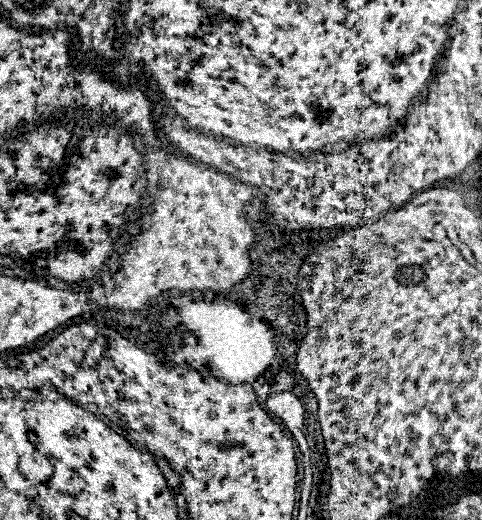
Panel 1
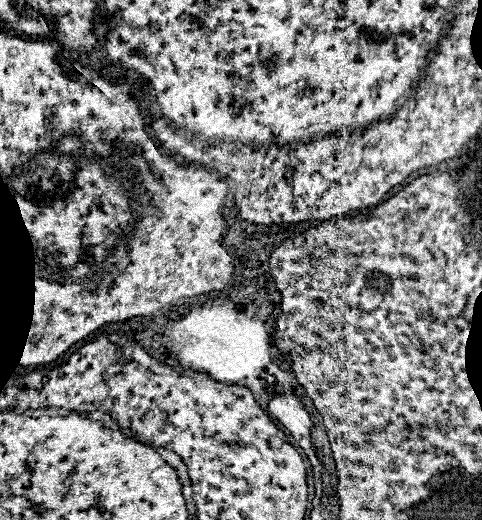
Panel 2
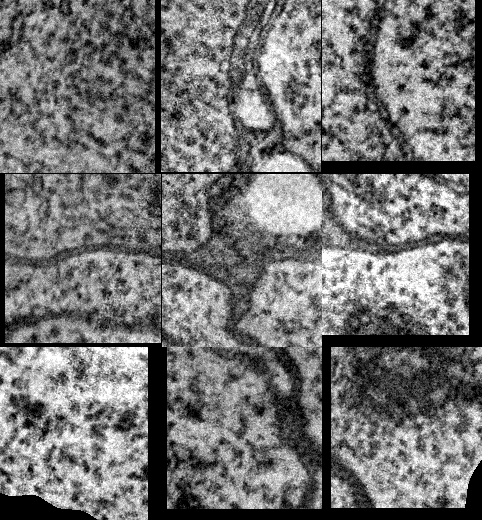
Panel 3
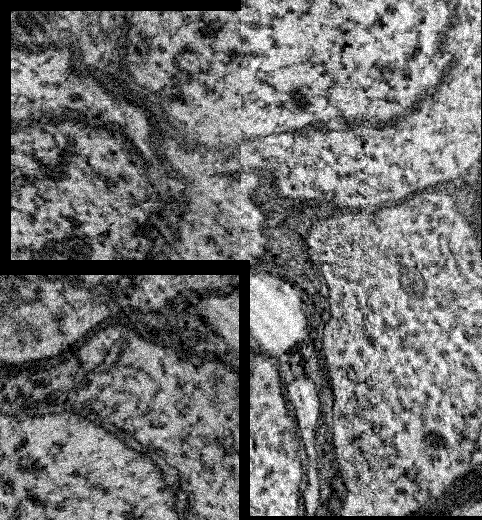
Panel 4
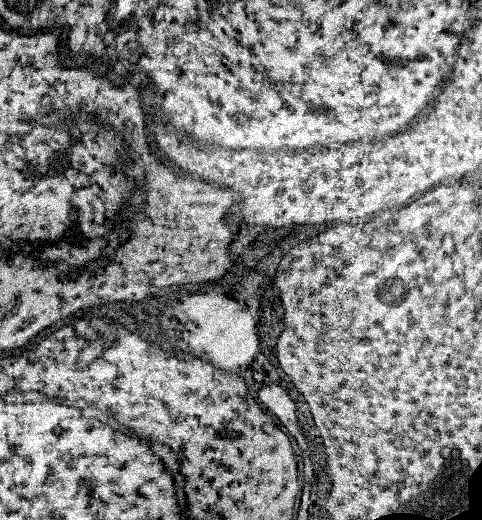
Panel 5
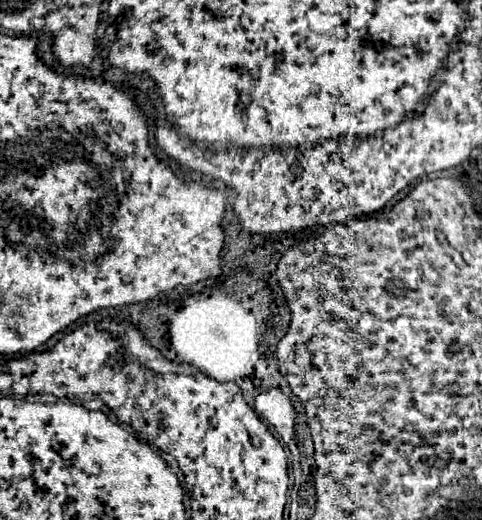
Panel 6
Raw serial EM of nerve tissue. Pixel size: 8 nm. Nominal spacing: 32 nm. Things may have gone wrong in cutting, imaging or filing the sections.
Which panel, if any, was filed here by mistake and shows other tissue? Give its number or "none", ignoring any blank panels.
none

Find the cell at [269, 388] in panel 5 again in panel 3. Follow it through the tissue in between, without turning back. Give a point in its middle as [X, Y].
[252, 112]

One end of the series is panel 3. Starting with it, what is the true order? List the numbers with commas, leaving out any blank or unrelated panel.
3, 6, 2, 5, 1, 4

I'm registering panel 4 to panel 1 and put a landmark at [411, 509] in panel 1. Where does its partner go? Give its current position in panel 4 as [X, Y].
[442, 511]

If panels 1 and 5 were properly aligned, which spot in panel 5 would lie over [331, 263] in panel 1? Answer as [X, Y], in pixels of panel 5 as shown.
[312, 259]

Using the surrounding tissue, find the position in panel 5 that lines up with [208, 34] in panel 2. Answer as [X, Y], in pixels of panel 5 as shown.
[213, 39]

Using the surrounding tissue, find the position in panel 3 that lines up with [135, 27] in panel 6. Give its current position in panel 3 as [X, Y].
[271, 490]

